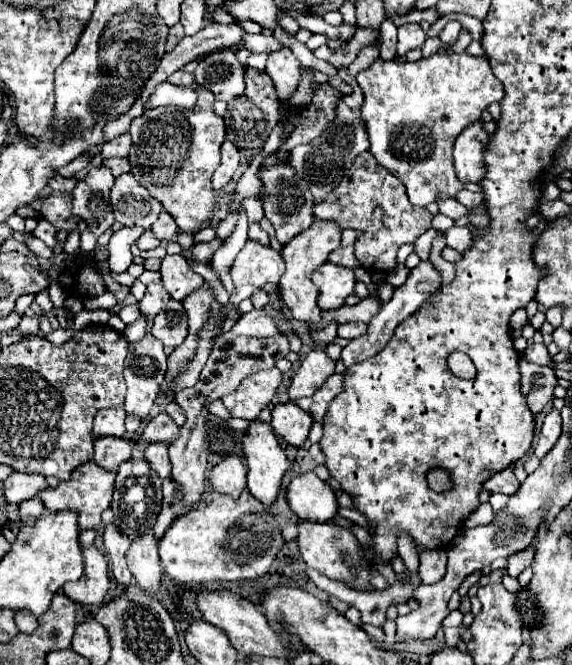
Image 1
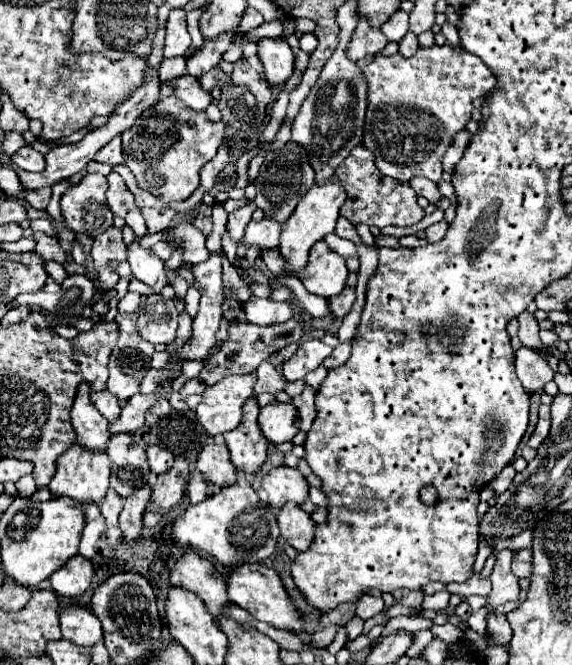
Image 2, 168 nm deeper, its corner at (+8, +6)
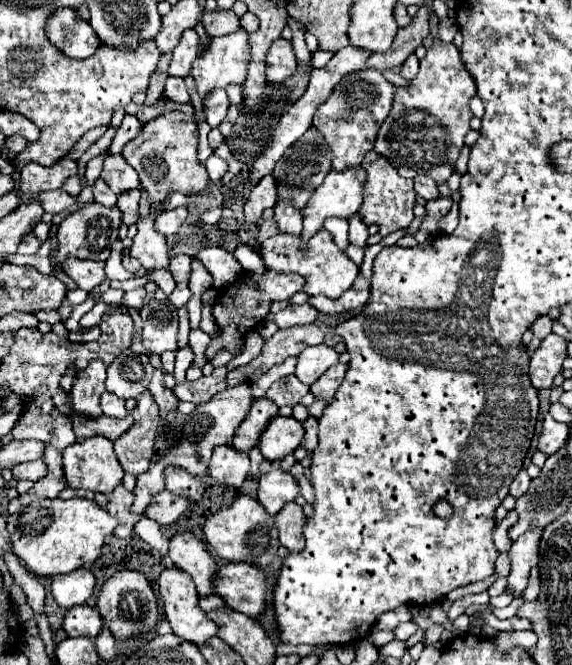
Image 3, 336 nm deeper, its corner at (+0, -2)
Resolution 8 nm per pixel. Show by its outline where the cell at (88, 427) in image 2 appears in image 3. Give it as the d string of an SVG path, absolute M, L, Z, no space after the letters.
M99 360L89 362L81 374L77 374L77 380L71 390L71 404L73 410L89 414L89 416L101 416L99 398L105 392L105 364Z

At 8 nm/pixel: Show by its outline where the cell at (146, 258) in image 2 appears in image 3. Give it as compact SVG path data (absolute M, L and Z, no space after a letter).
M153 208L147 216L141 216L137 220L139 232L133 238L131 256L139 258L145 270L167 270L169 268L169 256L167 256L167 240L163 234L155 230L155 218L163 212L161 208Z

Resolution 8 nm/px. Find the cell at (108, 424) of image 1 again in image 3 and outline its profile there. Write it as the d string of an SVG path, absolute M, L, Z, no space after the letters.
M103 392L101 408L103 408L103 414L111 416L111 418L125 418L127 416L125 400L121 400L121 398L117 398L115 394L109 394L109 392Z

